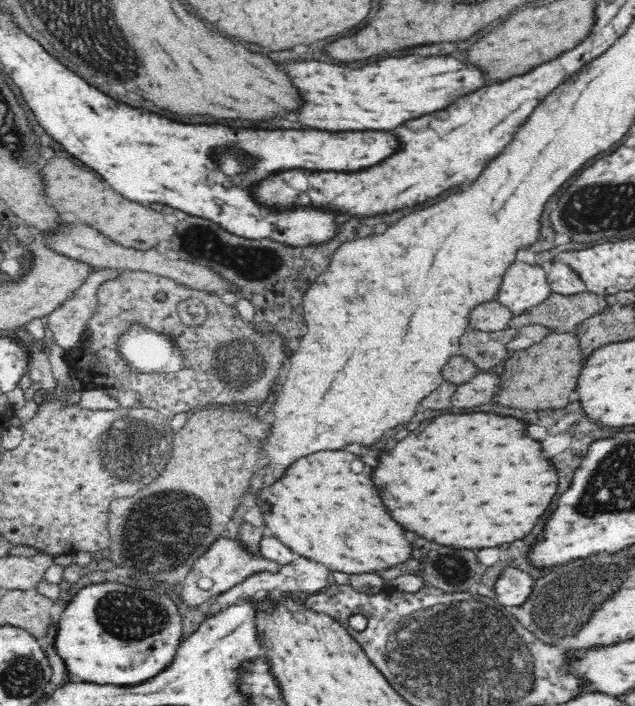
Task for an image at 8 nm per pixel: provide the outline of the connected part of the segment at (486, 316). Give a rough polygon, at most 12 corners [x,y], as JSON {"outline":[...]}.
{"outline":[[497,300],[472,310],[469,329],[508,329],[514,314]]}

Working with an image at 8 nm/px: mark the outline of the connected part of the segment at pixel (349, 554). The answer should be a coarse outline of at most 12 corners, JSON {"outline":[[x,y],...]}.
{"outline":[[322,450],[254,496],[264,528],[346,574],[410,558],[370,466]]}

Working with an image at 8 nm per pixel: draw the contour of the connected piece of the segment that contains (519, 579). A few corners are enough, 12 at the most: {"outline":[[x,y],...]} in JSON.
{"outline":[[504,570],[496,581],[497,601],[522,606],[535,578],[520,570]]}

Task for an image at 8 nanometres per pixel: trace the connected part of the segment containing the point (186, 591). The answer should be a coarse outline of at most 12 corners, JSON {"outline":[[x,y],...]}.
{"outline":[[218,536],[194,560],[185,604],[203,606],[212,594],[282,564],[248,552],[240,539]]}

